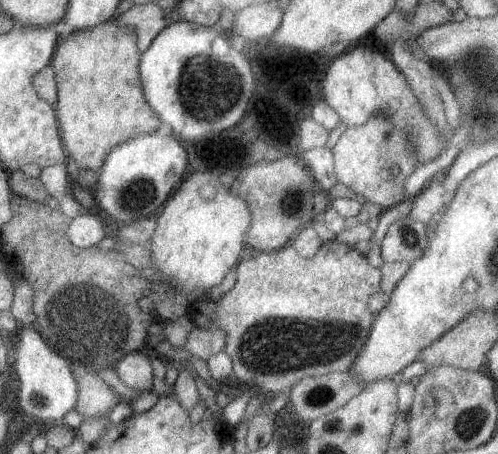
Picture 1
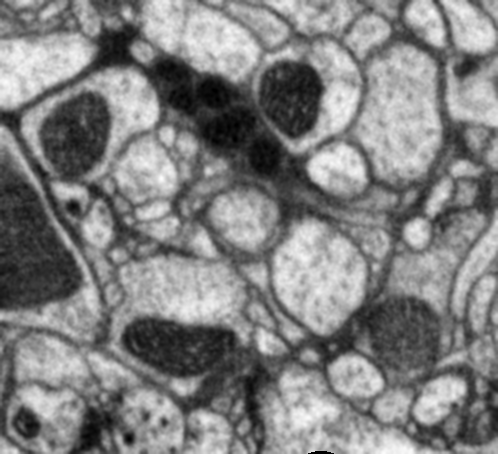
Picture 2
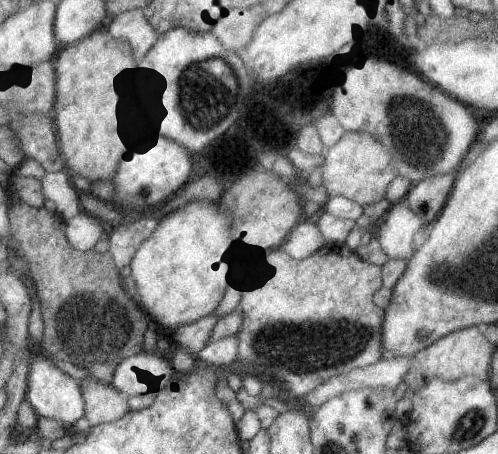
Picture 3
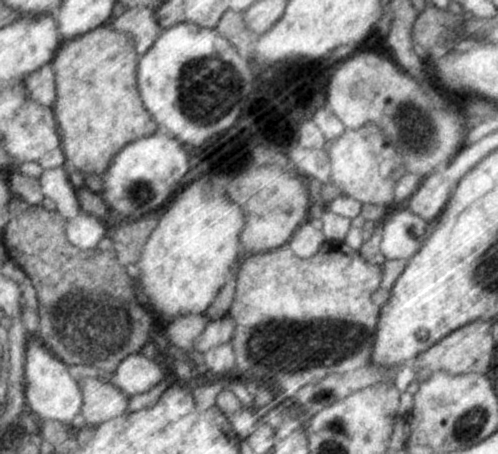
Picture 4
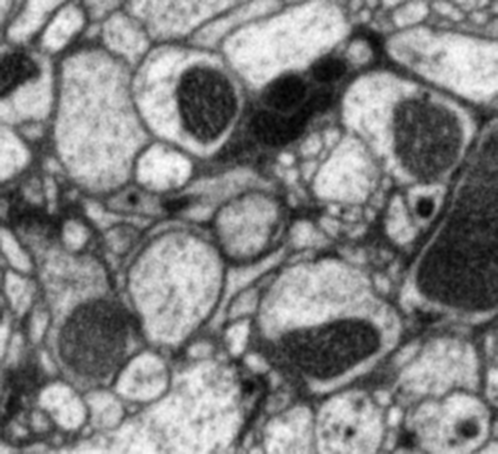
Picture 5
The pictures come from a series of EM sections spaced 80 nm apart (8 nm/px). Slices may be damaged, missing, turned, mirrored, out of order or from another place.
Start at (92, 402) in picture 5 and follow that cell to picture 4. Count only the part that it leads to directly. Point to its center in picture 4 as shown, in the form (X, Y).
(102, 401)

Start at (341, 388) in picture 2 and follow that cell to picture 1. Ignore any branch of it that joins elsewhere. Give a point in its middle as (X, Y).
(134, 370)

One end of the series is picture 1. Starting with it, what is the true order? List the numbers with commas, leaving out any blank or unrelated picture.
1, 4, 3, 2, 5

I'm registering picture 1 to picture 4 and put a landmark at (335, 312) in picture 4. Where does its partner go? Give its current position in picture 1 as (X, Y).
(335, 312)

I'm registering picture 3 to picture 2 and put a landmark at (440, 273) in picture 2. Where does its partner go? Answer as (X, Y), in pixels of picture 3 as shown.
(57, 273)

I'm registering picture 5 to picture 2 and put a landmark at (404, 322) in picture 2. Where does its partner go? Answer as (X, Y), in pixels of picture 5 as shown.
(93, 322)

